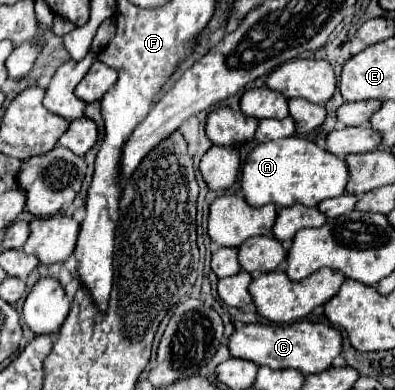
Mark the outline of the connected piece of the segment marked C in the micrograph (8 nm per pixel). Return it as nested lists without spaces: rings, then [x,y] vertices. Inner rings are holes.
[[[295,322],[295,324],[247,324],[237,328],[229,338],[229,352],[233,358],[251,360],[257,366],[269,366],[273,370],[293,368],[301,374],[313,374],[327,370],[341,354],[341,334],[333,326],[313,324],[313,322]]]

